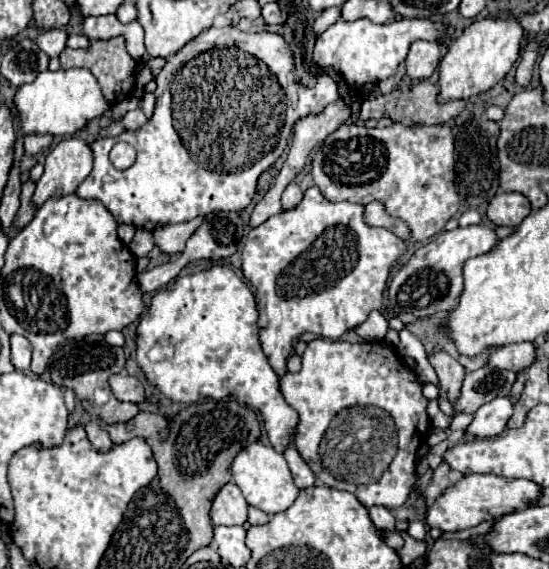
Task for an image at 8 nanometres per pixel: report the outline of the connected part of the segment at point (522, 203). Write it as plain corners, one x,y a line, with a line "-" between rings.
503,192
493,196
487,208
487,216
497,226
519,226
523,218
531,214
531,204
523,194

